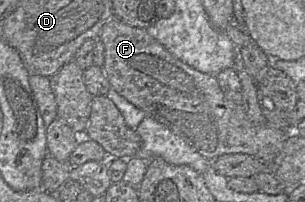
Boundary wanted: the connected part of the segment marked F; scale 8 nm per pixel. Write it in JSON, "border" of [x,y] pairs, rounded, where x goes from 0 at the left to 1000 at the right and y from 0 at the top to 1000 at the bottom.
{"border":[[[357,94],[321,188],[341,218],[334,327],[364,431],[426,510],[548,629],[679,792],[728,762],[797,757],[892,832],[925,738],[938,653],[826,609],[793,515],[748,495],[708,376],[652,356],[567,277],[472,139]]]}

